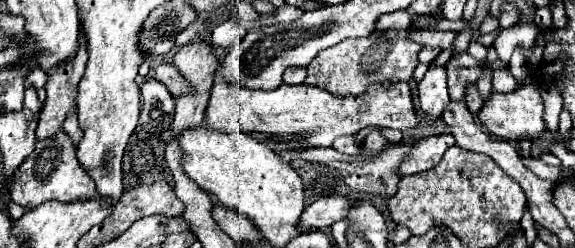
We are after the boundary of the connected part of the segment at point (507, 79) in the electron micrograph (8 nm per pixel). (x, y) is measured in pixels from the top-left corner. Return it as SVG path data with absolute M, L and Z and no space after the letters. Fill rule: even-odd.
M496 69L492 76L492 89L498 93L510 93L518 89L518 81L508 69Z

